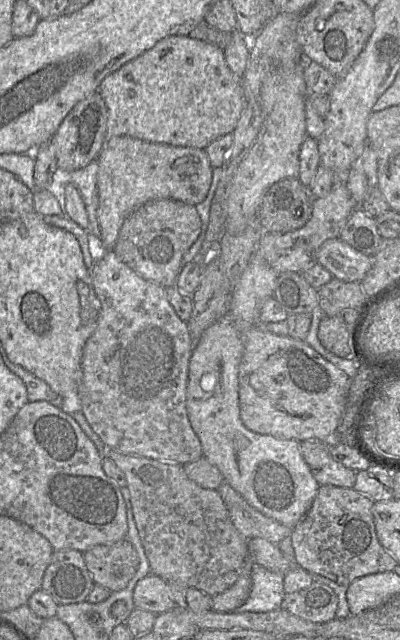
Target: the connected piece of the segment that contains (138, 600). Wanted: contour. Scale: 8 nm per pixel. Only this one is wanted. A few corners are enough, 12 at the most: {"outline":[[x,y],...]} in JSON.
{"outline":[[150,573],[133,590],[134,607],[155,615],[176,606],[166,580]]}

